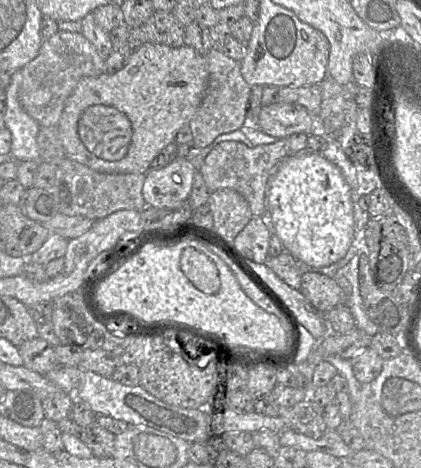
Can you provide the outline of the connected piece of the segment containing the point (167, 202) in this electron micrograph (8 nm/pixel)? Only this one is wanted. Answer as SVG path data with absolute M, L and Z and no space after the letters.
M178 158L163 168L150 169L145 175L142 188L146 206L178 207L185 203L196 171Z

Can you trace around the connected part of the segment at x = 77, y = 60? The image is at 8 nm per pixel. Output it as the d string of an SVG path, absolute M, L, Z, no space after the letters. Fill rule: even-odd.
M59 30L43 41L38 55L20 69L19 104L40 127L57 126L65 102L78 82L84 77L98 76L104 70L105 61L82 33Z

